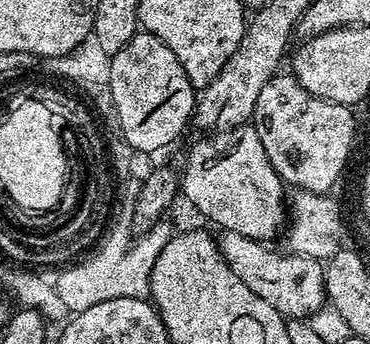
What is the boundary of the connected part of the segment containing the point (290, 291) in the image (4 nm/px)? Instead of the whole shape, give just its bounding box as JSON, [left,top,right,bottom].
[218,231,325,319]

